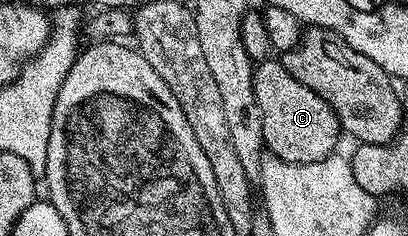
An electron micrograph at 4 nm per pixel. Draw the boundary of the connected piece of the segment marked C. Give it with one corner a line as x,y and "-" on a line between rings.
267,58
253,69
256,106
260,110
260,126
265,151
293,164
320,162
335,155
340,135
337,114
304,82
296,82
277,59

